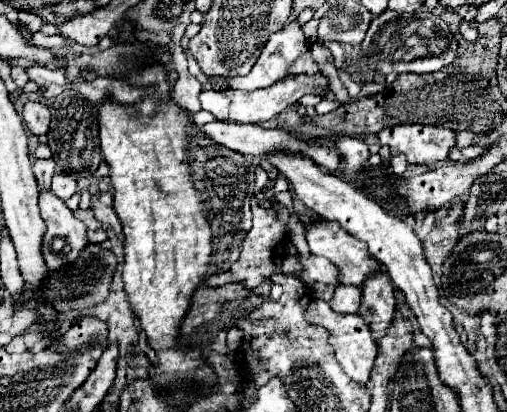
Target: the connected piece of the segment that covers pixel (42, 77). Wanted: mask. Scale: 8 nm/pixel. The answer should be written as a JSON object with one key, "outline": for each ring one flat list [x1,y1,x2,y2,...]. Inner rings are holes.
{"outline":[[32,65,32,67,26,67,26,73,28,73,30,81,34,81,40,87,44,87,50,97,56,97,64,89,70,87,70,81,66,79,62,69,48,69,48,67]]}

